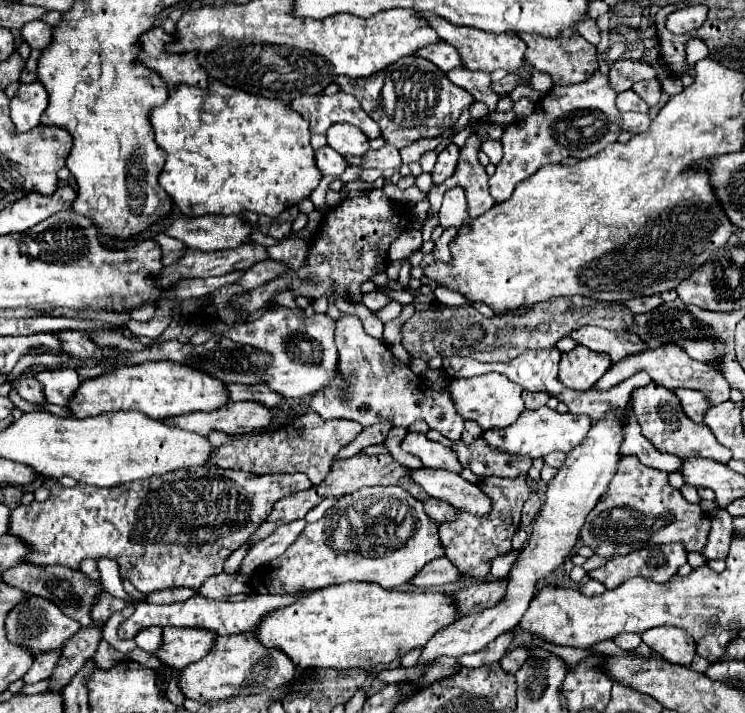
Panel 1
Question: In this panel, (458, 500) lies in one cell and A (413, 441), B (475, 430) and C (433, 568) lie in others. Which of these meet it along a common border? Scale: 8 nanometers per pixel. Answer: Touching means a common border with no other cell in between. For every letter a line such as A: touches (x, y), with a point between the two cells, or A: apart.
A: touches (441, 468)
B: apart
C: apart

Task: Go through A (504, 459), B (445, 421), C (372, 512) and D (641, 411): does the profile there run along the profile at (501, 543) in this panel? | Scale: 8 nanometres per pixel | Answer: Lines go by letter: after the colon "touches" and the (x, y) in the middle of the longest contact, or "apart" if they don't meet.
A: touches (502, 476)
B: apart
C: touches (440, 540)
D: apart

